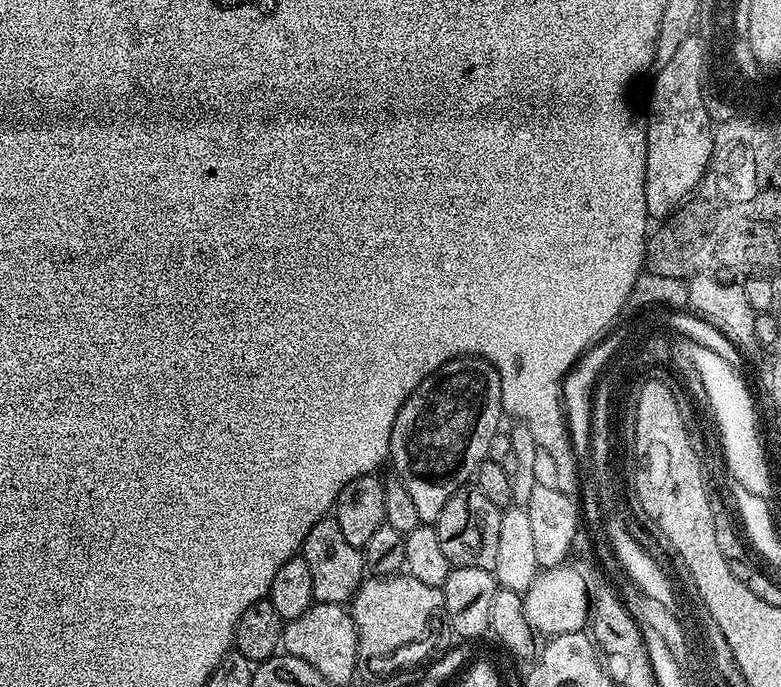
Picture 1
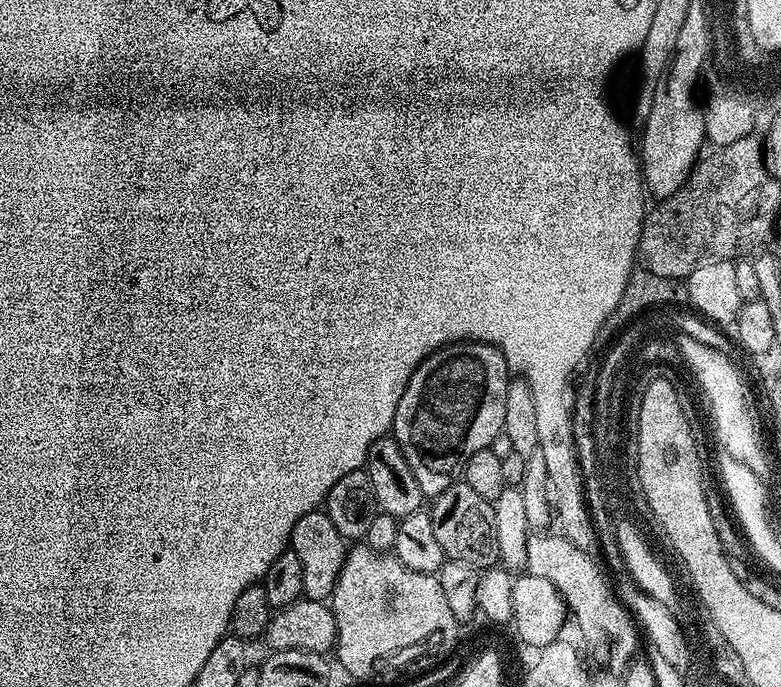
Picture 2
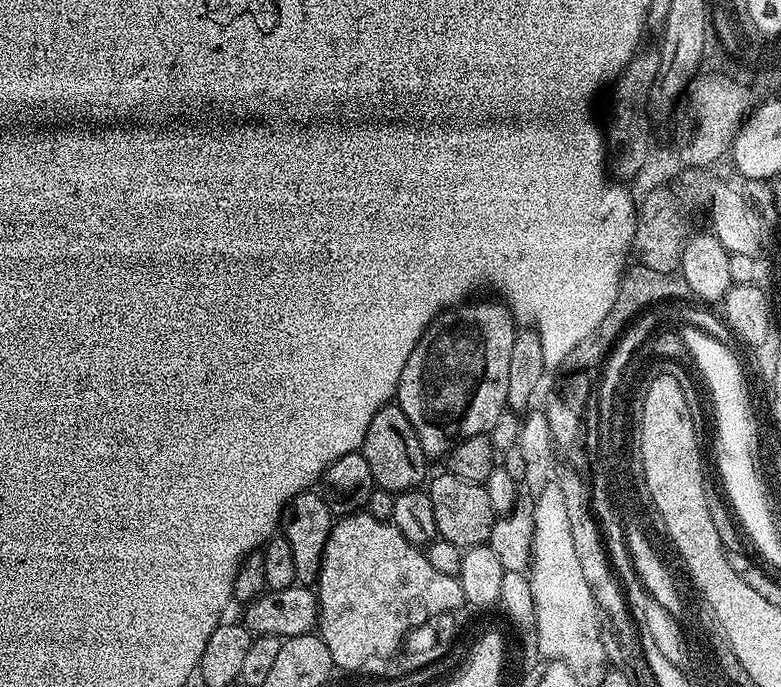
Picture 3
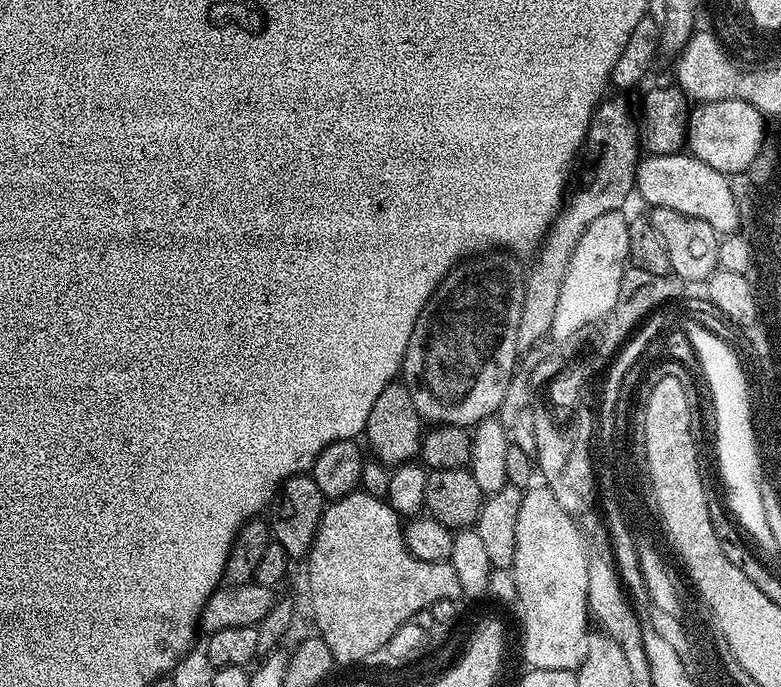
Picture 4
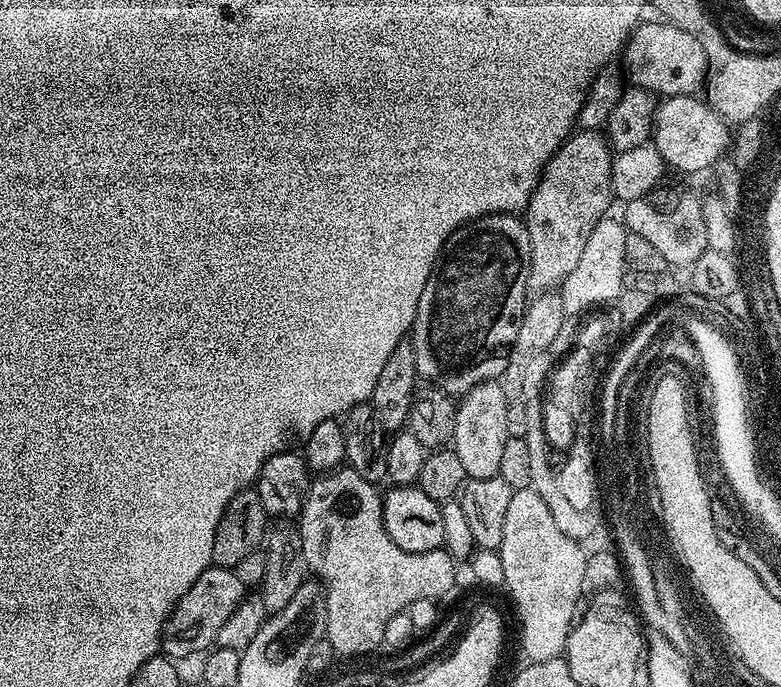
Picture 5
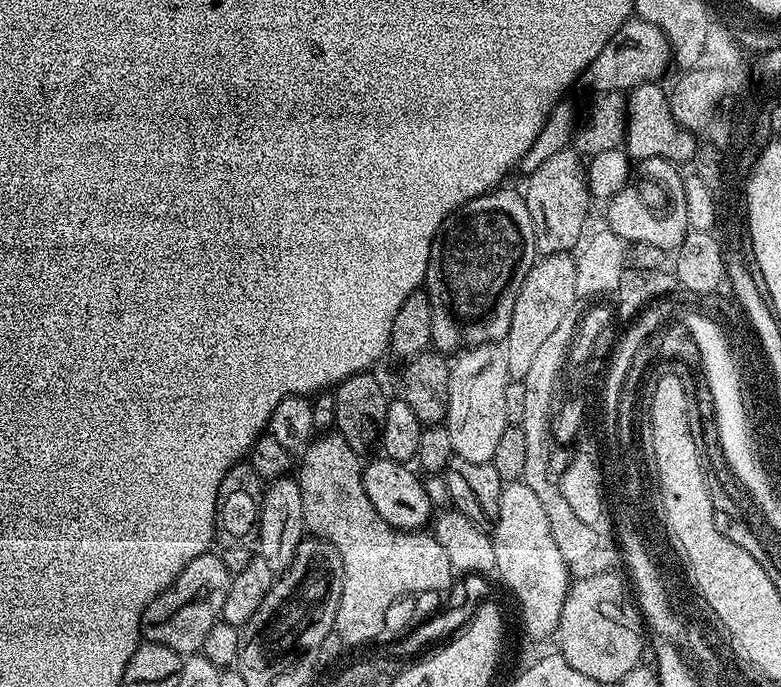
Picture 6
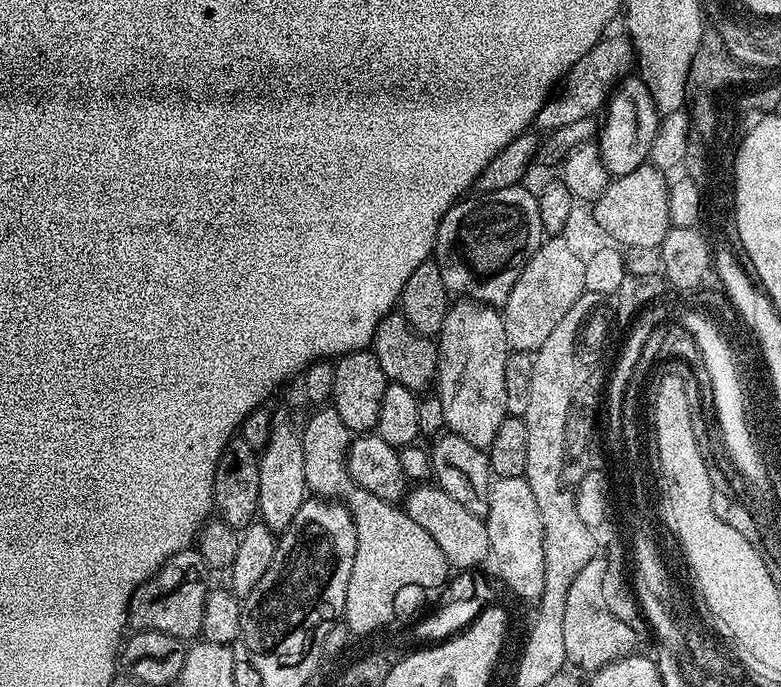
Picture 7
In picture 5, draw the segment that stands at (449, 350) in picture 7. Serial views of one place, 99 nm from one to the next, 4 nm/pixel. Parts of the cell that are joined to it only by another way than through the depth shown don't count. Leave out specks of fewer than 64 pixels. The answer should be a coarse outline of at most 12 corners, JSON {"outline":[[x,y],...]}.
{"outline":[[496,380],[459,397],[450,440],[465,477],[500,475],[509,402]]}

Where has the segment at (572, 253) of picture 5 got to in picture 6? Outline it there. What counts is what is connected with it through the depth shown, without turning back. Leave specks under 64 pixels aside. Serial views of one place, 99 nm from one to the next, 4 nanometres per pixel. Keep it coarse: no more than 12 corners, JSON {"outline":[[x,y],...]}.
{"outline":[[571,147],[522,188],[541,257],[571,253],[588,220],[586,164]]}

